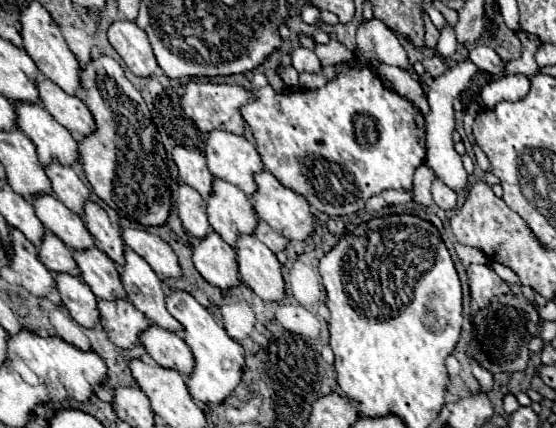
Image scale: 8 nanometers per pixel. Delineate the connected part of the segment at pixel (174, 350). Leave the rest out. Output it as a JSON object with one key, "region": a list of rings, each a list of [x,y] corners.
{"region":[[[150,324],[144,332],[140,332],[140,344],[164,368],[172,368],[180,374],[190,374],[194,368],[194,358],[184,338],[172,330],[166,330],[158,324]]]}

